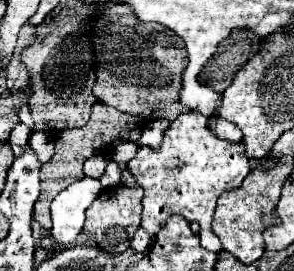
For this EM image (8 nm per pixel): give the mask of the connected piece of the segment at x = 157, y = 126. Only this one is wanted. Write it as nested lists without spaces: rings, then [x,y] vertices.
[[[153,120],[145,130],[143,130],[143,136],[141,140],[137,142],[139,146],[151,146],[151,148],[157,148],[161,144],[161,138],[163,138],[163,132],[167,130],[169,122],[167,120]]]

